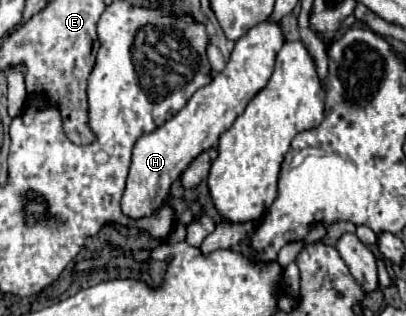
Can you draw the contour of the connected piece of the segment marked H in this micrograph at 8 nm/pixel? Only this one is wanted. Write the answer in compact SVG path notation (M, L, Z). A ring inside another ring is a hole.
M265 21L253 27L245 37L235 43L227 67L219 75L215 75L209 85L195 91L189 103L173 119L165 121L161 127L137 139L133 147L127 185L121 197L121 209L129 219L137 221L153 215L153 211L157 211L165 203L173 181L179 179L185 167L189 167L189 163L199 153L217 145L219 135L233 125L237 115L245 111L249 99L257 95L257 91L261 91L269 81L275 55L281 49L283 41L285 37L277 23Z

